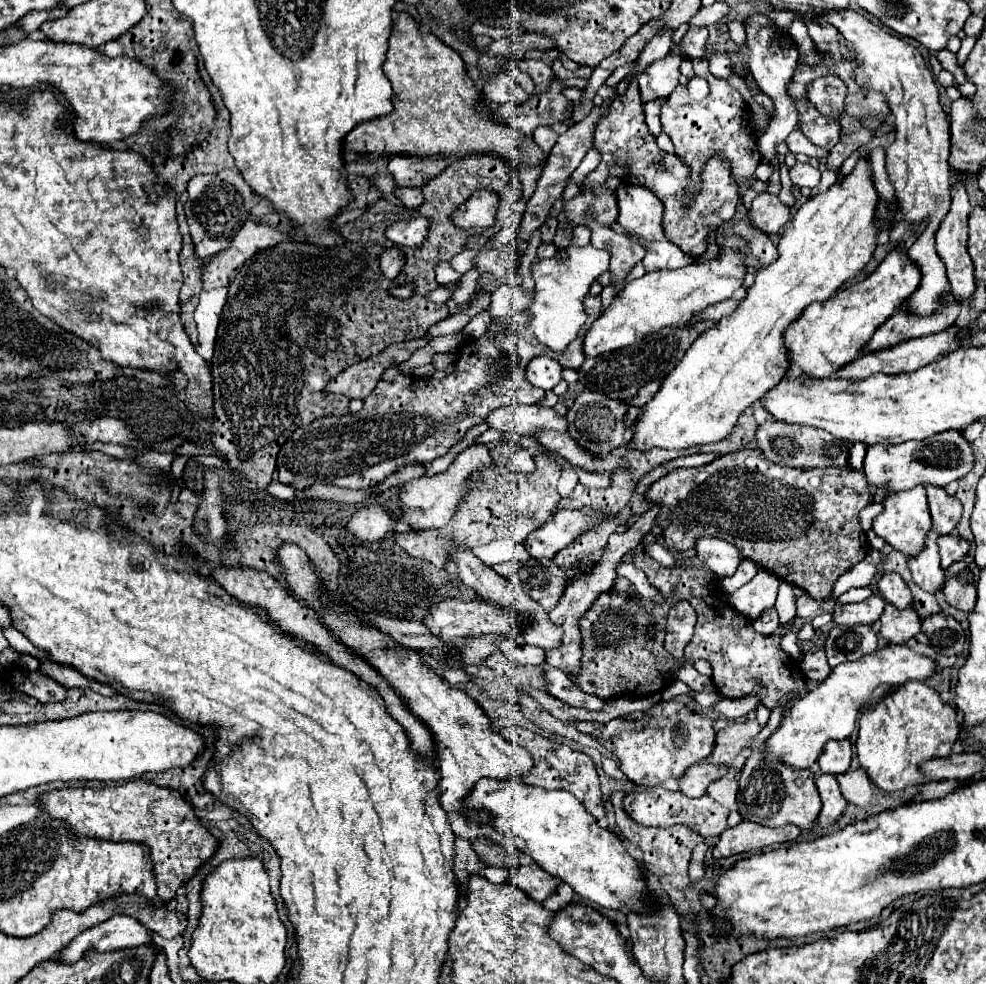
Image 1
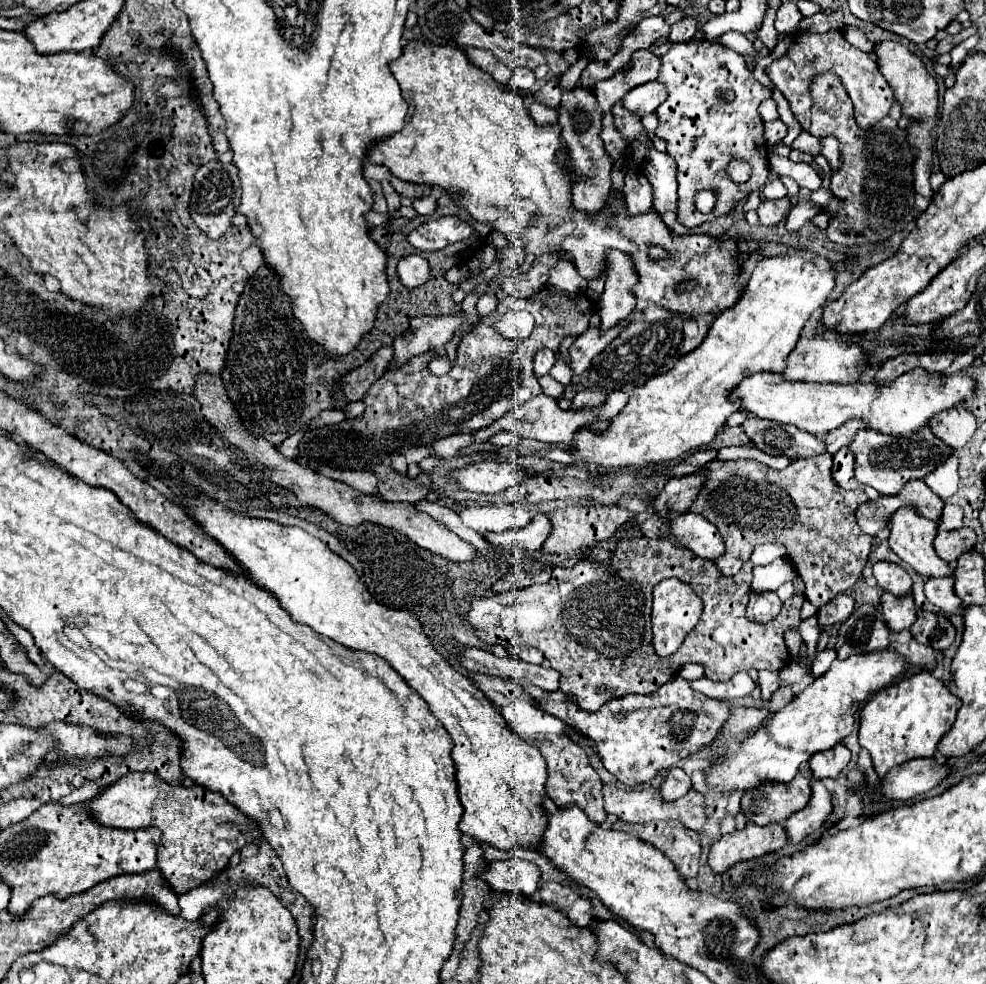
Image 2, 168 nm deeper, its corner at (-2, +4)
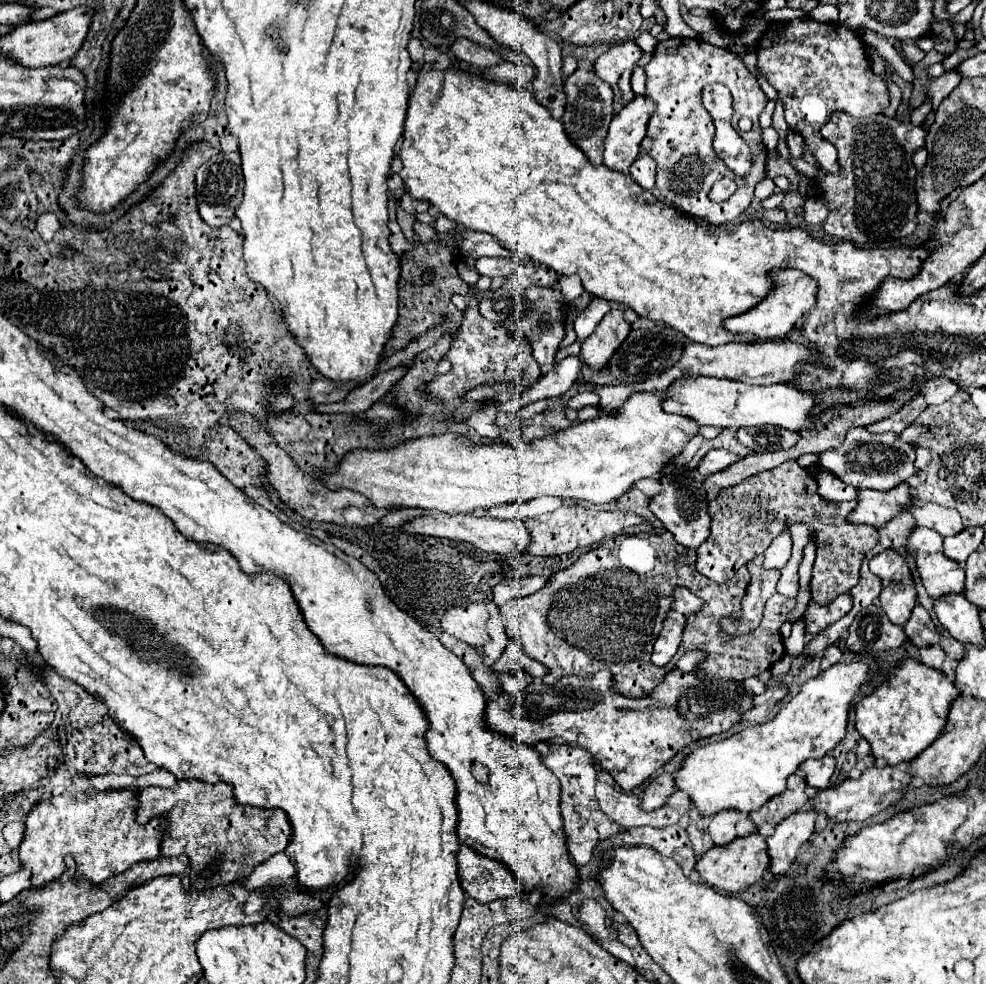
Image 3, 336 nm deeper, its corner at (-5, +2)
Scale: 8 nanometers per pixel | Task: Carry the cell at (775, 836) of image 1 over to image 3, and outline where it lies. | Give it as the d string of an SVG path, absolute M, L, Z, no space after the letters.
M757 832L757 834L745 836L745 838L735 838L727 846L713 846L711 850L707 850L699 858L695 868L709 886L713 886L717 890L725 890L725 892L743 892L751 884L759 882L763 878L765 870L769 868L769 854L767 854L765 836L761 836Z

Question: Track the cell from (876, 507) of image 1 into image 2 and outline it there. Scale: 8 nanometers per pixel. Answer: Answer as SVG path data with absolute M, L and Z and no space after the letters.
M846 446L832 456L832 462L834 462L832 464L832 476L838 484L842 484L844 490L864 490L868 494L869 500L876 500L880 497L874 488L856 482L856 478L854 478L854 456Z

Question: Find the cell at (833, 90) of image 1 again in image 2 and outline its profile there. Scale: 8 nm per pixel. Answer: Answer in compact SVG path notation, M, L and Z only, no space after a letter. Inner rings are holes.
M820 74L818 78L814 78L810 90L812 90L812 98L814 98L810 134L838 138L840 140L840 152L844 156L842 168L832 174L830 190L834 192L836 198L846 202L846 206L840 206L836 210L832 224L826 228L826 236L832 242L842 244L842 246L860 246L860 244L868 244L868 242L888 240L892 234L908 228L914 222L914 196L916 196L914 174L912 174L914 154L912 154L912 148L906 140L908 132L898 128L898 122L892 120L890 116L882 118L878 124L870 126L868 130L858 128L858 124L854 120L852 102L850 102L848 94L842 90L841 82L838 82L838 78L834 78L834 74ZM836 220L840 222L840 226L834 226Z

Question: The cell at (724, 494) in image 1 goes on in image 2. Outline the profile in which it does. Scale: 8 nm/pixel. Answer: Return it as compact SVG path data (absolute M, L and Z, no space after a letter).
M810 456L810 458L798 458L784 470L772 470L756 460L714 460L710 466L708 480L698 494L698 500L692 504L692 512L702 514L708 522L712 522L718 532L722 534L722 540L726 544L726 552L722 558L712 560L718 570L724 576L734 576L742 564L750 558L752 550L758 544L780 544L788 550L788 558L794 562L798 574L802 576L806 590L804 596L814 606L824 606L830 600L834 600L838 594L846 592L856 584L860 578L860 572L868 560L870 548L874 538L864 534L856 522L856 508L868 500L868 496L860 490L846 492L832 480L832 456Z

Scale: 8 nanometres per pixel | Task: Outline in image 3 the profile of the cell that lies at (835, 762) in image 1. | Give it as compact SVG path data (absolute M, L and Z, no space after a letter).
M825 756L821 760L805 760L805 764L801 764L801 770L805 772L805 780L809 786L823 790L829 786L835 766L837 766L837 758Z

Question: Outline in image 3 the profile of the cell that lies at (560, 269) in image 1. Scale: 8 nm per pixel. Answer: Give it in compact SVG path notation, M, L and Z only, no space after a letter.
M559 276L559 288L561 288L565 300L575 300L585 292L579 276Z

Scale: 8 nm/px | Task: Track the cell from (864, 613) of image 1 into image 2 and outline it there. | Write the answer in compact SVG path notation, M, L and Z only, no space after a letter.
M838 594L832 602L822 606L816 614L820 626L832 626L838 622L844 622L854 612L854 600L848 594Z

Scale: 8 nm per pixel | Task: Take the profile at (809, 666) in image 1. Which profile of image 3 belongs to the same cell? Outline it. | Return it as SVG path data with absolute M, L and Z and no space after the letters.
M829 646L827 650L825 650L825 654L823 654L823 658L821 658L821 670L827 670L827 668L831 668L833 664L837 664L839 660L841 660L841 650L837 648L837 646Z

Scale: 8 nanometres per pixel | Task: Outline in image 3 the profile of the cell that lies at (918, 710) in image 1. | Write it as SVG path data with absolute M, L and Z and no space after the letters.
M905 660L873 694L857 702L857 732L871 744L873 758L885 758L889 766L911 762L937 736L949 718L949 706L959 698L959 690L943 672L917 660Z

